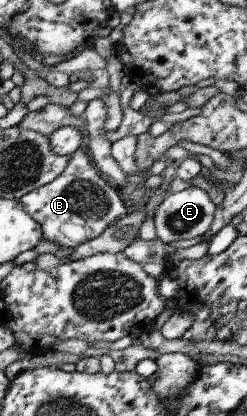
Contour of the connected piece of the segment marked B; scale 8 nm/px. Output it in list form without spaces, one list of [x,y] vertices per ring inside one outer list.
[[[76,150],[63,172],[50,183],[20,196],[17,202],[40,228],[40,238],[57,244],[58,248],[74,248],[79,243],[99,236],[110,222],[125,215],[124,195],[109,187],[85,152]]]

